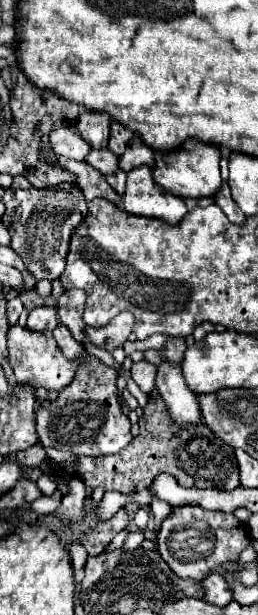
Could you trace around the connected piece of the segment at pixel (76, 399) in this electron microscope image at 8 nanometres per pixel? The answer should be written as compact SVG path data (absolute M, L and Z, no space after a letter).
M58 325L54 339L66 359L80 359L82 365L76 369L76 375L68 387L58 393L58 399L50 403L48 409L36 411L36 431L44 447L54 447L78 455L114 455L120 453L130 441L130 419L122 413L120 393L116 389L118 373L104 365L100 359L86 353L86 349L72 339L70 331L64 325Z

